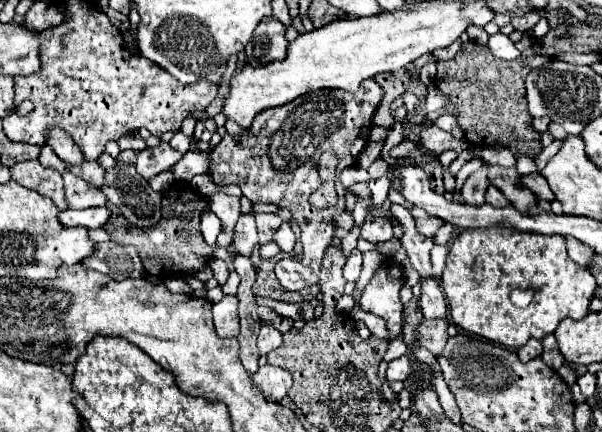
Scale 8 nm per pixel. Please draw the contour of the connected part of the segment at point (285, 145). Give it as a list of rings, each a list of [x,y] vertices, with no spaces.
[[[374,78],[364,80],[358,92],[310,92],[282,108],[270,108],[262,112],[262,116],[256,116],[248,134],[232,136],[226,132],[220,144],[210,152],[210,174],[216,184],[236,184],[250,202],[266,202],[286,208],[298,222],[302,230],[302,256],[280,260],[274,268],[276,278],[286,290],[302,290],[318,282],[320,262],[334,234],[334,224],[326,224],[326,218],[332,220],[336,214],[344,212],[344,198],[340,198],[334,208],[326,210],[314,210],[310,204],[308,198],[312,190],[320,186],[316,164],[326,150],[332,150],[342,166],[352,166],[356,162],[360,150],[370,140],[372,116],[380,106],[382,96],[384,90]]]

